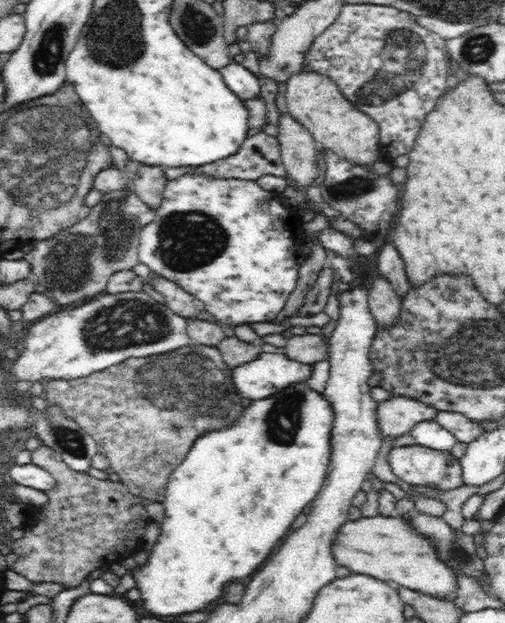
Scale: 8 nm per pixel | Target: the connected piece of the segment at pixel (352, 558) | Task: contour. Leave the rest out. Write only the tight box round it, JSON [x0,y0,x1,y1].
[332,515,457,601]

